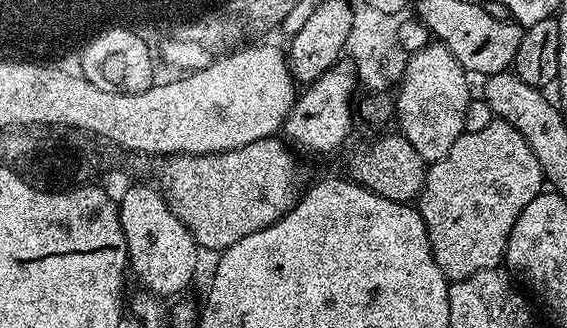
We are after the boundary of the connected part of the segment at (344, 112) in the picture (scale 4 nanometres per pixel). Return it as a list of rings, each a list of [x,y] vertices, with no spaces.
[[[342,59],[332,65],[319,79],[300,90],[299,96],[293,102],[283,126],[283,137],[294,150],[302,149],[305,153],[333,153],[349,137],[353,129],[353,109],[349,104],[353,101],[353,92],[359,89],[358,72],[352,60]]]

